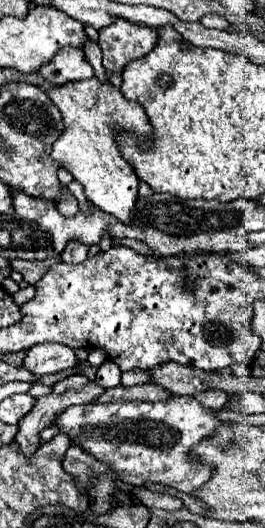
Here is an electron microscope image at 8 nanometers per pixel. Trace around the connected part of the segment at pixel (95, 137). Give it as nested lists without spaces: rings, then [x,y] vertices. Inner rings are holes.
[[[96,76],[90,78],[90,80],[82,80],[82,82],[70,82],[66,86],[54,86],[54,88],[48,90],[48,96],[54,102],[54,106],[62,112],[62,118],[64,118],[64,124],[66,124],[62,136],[54,142],[50,156],[58,164],[62,164],[62,168],[66,168],[74,176],[74,180],[78,180],[84,186],[84,192],[86,192],[88,200],[98,210],[104,210],[106,214],[112,214],[114,218],[118,218],[124,224],[132,222],[132,210],[134,210],[134,204],[138,200],[138,182],[140,180],[138,180],[134,168],[120,154],[120,148],[118,148],[118,142],[116,142],[116,134],[118,134],[118,128],[124,130],[124,132],[136,134],[138,148],[152,148],[154,128],[148,122],[146,112],[142,110],[142,106],[138,102],[126,100],[120,94],[118,88],[114,88],[112,84],[102,84]]]

